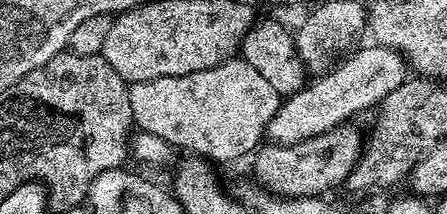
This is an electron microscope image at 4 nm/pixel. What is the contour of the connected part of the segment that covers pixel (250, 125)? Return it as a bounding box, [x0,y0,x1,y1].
[129,56,281,163]

